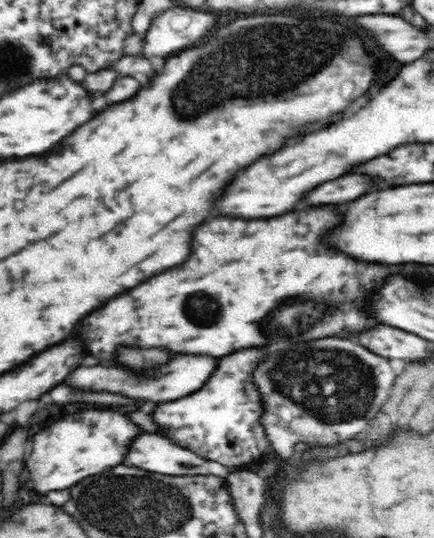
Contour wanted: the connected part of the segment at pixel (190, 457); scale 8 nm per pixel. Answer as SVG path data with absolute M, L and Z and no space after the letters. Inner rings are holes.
M139 434L123 460L125 466L139 466L159 474L213 474L225 478L229 470L213 460L205 460L191 450L183 450L157 434Z

